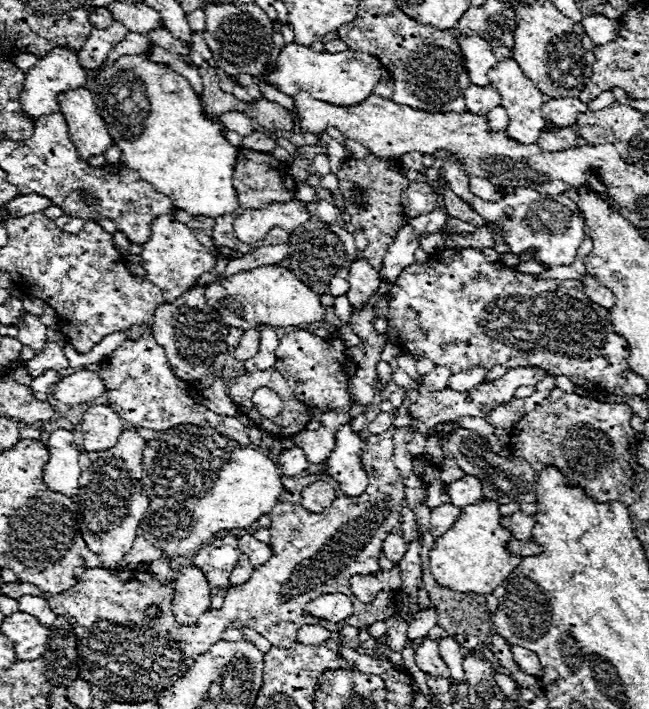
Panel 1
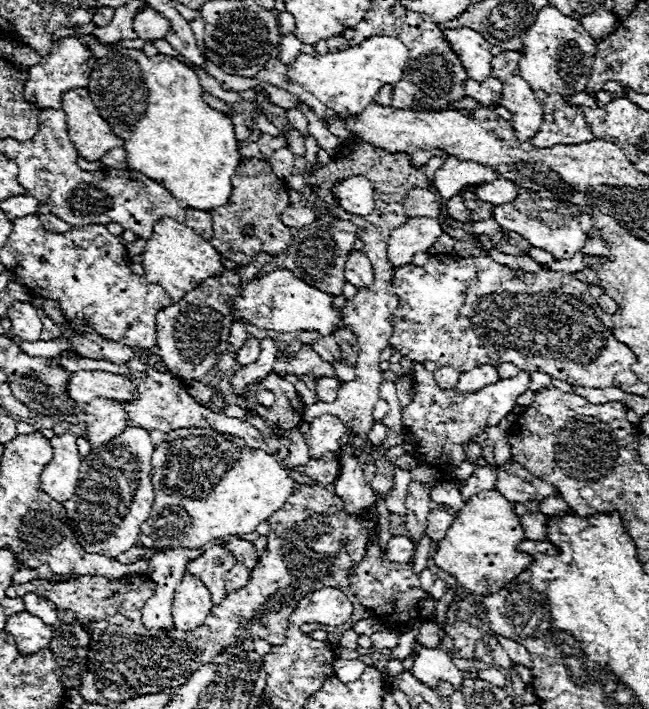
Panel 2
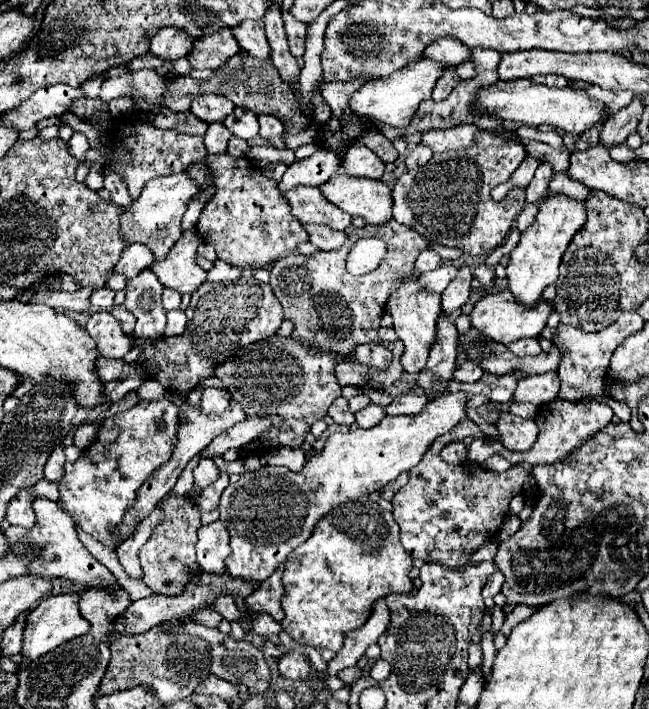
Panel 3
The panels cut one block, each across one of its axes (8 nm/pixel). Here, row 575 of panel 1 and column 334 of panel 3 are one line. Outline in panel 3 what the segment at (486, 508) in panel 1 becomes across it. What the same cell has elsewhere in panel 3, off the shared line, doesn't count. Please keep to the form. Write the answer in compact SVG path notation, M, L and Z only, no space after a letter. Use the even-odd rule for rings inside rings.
M440 394L430 400L428 408L416 416L386 416L382 422L368 430L350 430L346 434L330 434L324 448L318 454L308 456L304 468L300 472L292 472L284 466L264 466L256 472L242 474L238 482L228 484L220 498L220 522L224 522L230 534L230 548L232 554L228 558L228 574L230 576L244 576L244 580L266 580L282 562L288 560L290 552L304 544L316 524L330 514L332 510L340 508L340 504L358 500L360 496L370 496L376 490L382 490L388 482L396 480L398 474L410 472L430 448L436 436L454 428L462 418L466 418L466 394Z

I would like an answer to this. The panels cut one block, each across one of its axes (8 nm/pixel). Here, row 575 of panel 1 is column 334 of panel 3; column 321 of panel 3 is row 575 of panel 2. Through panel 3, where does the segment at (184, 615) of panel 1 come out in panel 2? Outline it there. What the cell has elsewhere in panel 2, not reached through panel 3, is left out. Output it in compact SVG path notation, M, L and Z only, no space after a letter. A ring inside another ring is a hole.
M186 574L184 580L176 588L176 596L172 602L172 618L174 628L188 632L196 630L210 616L212 600L208 588L194 576Z

